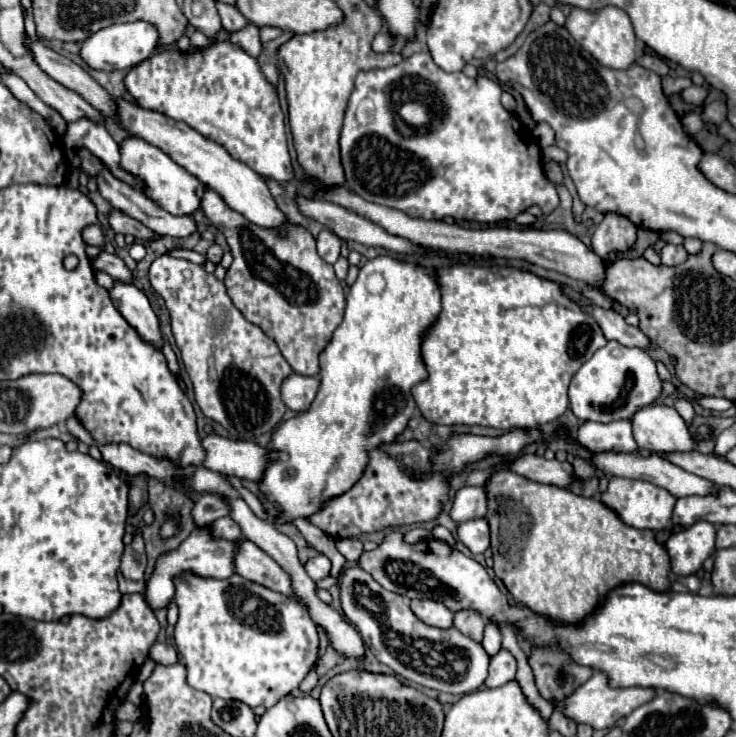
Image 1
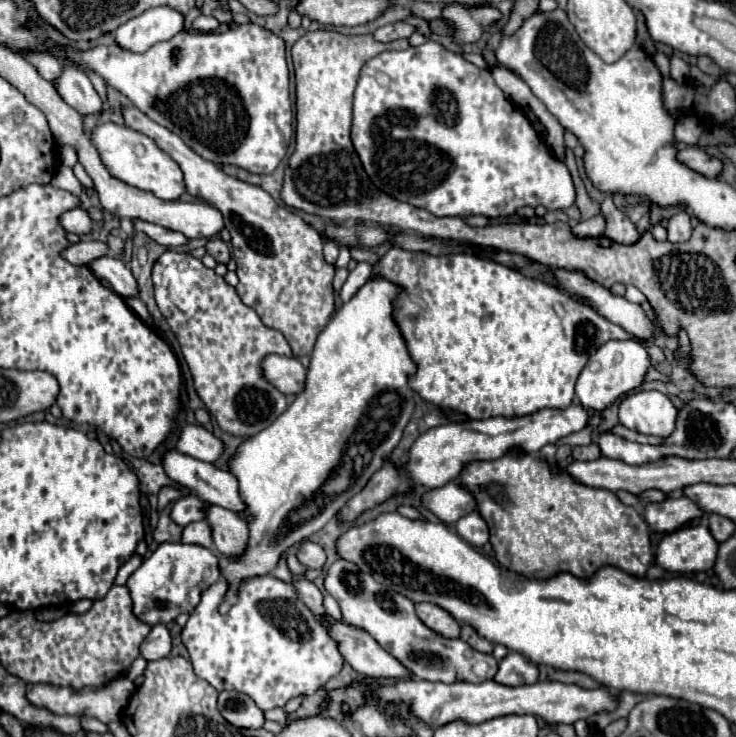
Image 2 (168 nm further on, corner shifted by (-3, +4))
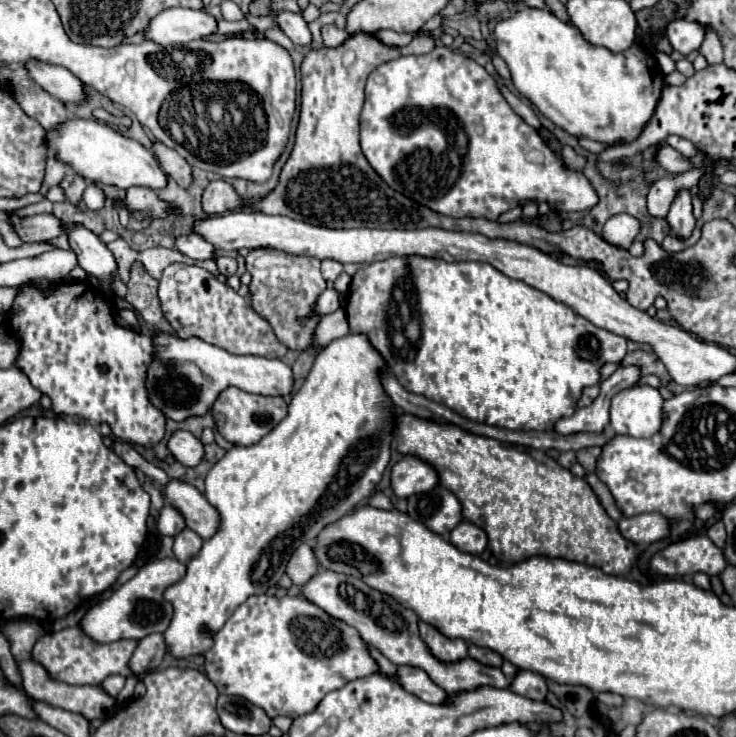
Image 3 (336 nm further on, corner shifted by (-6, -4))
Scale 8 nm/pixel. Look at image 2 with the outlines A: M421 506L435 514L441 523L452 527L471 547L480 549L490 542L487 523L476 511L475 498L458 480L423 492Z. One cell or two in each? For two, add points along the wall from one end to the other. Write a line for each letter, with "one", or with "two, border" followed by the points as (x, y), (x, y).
A: two, border (475, 511), (470, 511), (463, 515), (452, 527)

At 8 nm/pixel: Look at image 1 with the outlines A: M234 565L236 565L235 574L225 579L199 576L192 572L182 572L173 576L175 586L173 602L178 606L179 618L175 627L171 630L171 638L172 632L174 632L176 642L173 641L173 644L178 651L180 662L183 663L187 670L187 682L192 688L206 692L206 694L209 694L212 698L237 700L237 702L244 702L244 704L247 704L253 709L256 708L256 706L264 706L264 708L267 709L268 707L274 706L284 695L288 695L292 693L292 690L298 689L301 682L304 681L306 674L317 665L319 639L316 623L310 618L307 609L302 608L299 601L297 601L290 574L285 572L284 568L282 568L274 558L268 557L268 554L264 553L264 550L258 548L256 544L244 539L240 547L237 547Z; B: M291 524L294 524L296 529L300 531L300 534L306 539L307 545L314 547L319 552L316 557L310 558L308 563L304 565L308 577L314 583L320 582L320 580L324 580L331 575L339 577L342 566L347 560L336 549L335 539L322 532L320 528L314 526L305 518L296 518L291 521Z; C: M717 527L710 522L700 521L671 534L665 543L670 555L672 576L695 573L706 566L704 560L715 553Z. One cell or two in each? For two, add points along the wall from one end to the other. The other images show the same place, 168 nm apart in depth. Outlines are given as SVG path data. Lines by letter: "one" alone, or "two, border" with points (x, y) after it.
A: two, border (235, 573), (239, 573), (247, 579), (295, 599)
B: two, border (319, 553), (322, 552), (330, 560), (331, 574)
C: one

